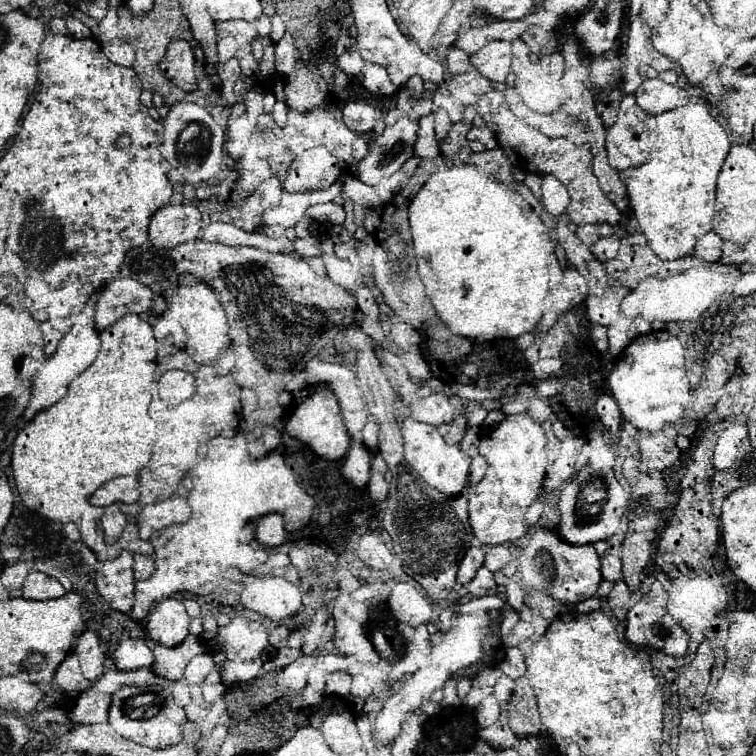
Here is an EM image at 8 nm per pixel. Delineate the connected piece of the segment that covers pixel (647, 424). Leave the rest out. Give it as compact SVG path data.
M663 329L641 333L625 347L607 379L607 385L614 399L617 399L625 421L633 423L637 429L659 431L681 419L691 401L685 359L687 353L683 343Z

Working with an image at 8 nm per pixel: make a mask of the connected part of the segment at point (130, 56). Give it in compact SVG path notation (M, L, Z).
M119 37L107 41L107 43L103 45L103 51L105 51L105 55L107 55L113 63L117 63L117 65L133 67L133 63L135 63L135 51L133 51L133 47L131 47L127 41L119 39Z

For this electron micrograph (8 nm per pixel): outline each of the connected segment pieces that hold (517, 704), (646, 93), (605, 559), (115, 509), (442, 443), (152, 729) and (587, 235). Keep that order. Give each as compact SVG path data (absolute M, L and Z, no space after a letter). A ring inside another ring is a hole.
M527 677L515 681L515 693L507 705L507 711L509 711L509 727L519 737L537 735L543 729L541 715L535 703L535 691L531 689Z
M659 77L645 79L641 83L641 87L637 89L635 99L641 109L645 109L647 113L653 113L653 115L661 115L665 111L671 111L671 109L677 109L683 105L679 85L669 85L669 83L661 81Z
M617 553L601 555L601 573L611 583L621 581L623 579L623 575L621 575L621 557Z
M113 503L105 509L105 515L103 515L103 521L101 521L101 527L103 527L103 537L107 543L113 543L121 537L123 529L125 529L125 523L127 523L127 517L121 513L121 507L119 503Z
M411 417L401 423L401 431L405 437L405 461L421 475L421 479L447 497L461 495L469 483L471 457L465 455L459 445L449 445L435 427L417 423Z
M149 685L149 687L123 687L119 691L115 691L111 695L111 705L109 705L109 723L111 727L115 729L115 733L119 733L121 737L125 739L131 739L135 743L141 743L141 745L147 745L147 747L169 747L169 745L175 745L179 743L181 739L181 725L185 721L185 715L183 715L183 709L171 701L171 697L165 693L165 689L161 685ZM141 689L151 689L155 693L161 693L163 699L167 699L167 703L163 703L161 711L153 717L131 717L123 711L123 705L133 697L137 695Z
M579 225L579 229L575 231L575 235L577 235L587 247L593 247L595 241L599 241L597 225Z

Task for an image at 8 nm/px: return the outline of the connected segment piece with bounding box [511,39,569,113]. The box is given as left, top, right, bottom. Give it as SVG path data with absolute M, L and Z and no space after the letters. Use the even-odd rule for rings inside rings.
M521 39L511 43L511 71L515 75L515 91L533 111L553 113L569 99L559 77L547 75L537 63L529 61L529 47Z

